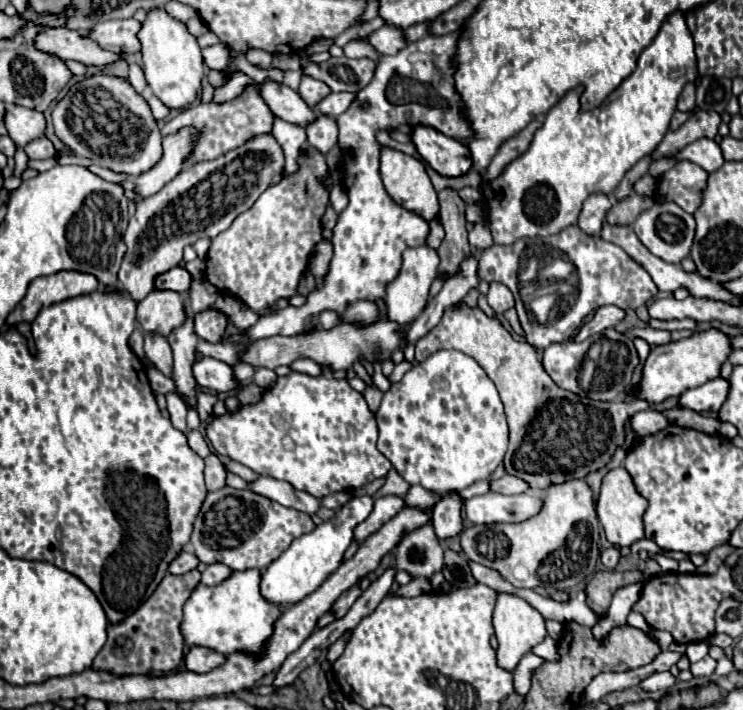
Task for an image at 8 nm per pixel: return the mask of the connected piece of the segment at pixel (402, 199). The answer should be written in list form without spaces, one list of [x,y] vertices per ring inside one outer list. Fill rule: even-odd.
[[[383,146],[381,148],[381,166],[379,166],[379,172],[381,172],[381,180],[383,180],[383,186],[387,190],[387,194],[403,208],[419,214],[421,218],[425,220],[431,220],[439,214],[439,200],[437,200],[437,192],[425,172],[425,166],[421,160],[417,160],[415,156],[409,156],[409,154],[403,154],[399,150],[393,150],[389,146]]]

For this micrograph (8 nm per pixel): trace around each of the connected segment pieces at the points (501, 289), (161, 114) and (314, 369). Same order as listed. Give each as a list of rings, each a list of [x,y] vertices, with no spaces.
[[[491,282],[491,284],[489,284],[487,302],[489,302],[489,306],[491,306],[497,314],[503,314],[505,310],[513,308],[513,304],[515,304],[511,290],[509,290],[505,284],[499,284],[499,282]]]
[[[147,92],[145,98],[147,98],[147,102],[149,102],[149,106],[151,106],[151,112],[153,112],[153,116],[155,116],[157,120],[163,120],[163,118],[169,116],[169,108],[165,108],[165,104],[161,104],[161,100],[157,100],[151,92]]]
[[[295,360],[295,362],[291,364],[291,368],[293,368],[295,372],[303,372],[303,374],[311,374],[311,376],[321,376],[321,374],[323,374],[321,366],[313,364],[311,360]]]

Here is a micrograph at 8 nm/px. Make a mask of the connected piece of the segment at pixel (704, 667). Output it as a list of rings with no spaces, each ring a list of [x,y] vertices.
[[[705,656],[703,660],[691,664],[691,674],[693,676],[699,676],[699,678],[709,678],[713,672],[715,672],[715,660],[711,656]]]

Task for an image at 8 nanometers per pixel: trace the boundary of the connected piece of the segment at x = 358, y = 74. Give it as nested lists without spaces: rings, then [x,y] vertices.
[[[331,56],[327,62],[321,64],[309,62],[301,70],[305,76],[325,82],[333,92],[359,92],[373,78],[375,62],[369,58],[351,60],[347,56],[341,58]]]

